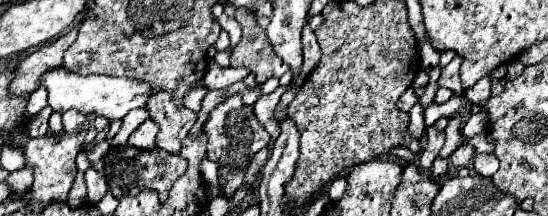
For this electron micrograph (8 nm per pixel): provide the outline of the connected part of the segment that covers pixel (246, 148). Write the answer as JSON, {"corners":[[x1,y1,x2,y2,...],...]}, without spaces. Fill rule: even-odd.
{"corners":[[227,96,221,104,217,104,211,112,207,122,203,124,203,132,207,136,207,158,219,164,219,188,221,194,231,200,235,192,241,188,245,172,253,160,253,156,269,144,269,134,263,124,255,118,253,106,243,104,241,96]]}

